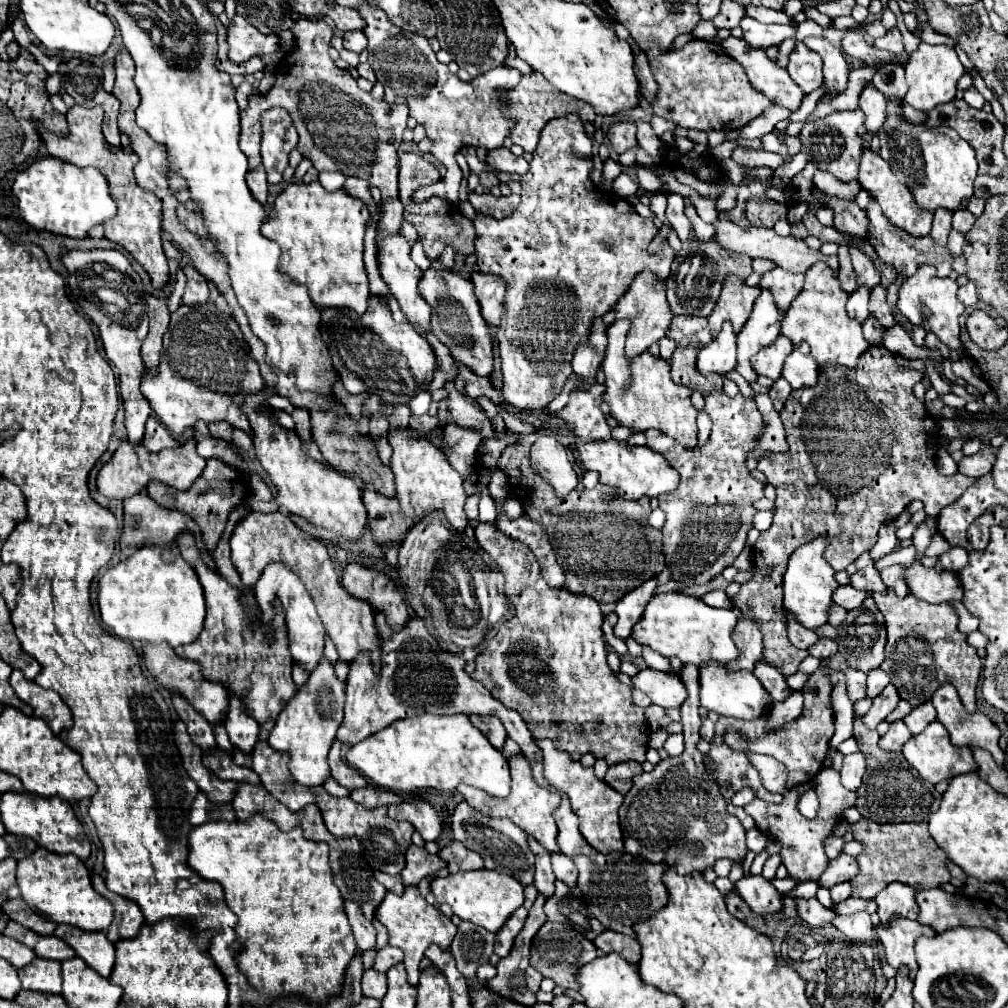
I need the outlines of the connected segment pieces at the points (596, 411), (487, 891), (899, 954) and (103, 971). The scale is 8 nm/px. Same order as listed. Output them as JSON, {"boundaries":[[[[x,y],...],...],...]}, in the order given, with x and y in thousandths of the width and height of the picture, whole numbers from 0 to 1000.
{"boundaries":[[[[587,381],[581,387],[569,387],[565,399],[552,409],[554,415],[567,423],[567,431],[581,438],[605,437],[605,423],[595,407],[599,385],[599,381]]],[[[490,863],[454,865],[440,871],[433,871],[429,873],[427,883],[433,893],[444,897],[452,909],[456,909],[458,913],[466,913],[472,919],[478,919],[490,927],[502,917],[508,905],[520,897],[520,881],[514,877],[514,873],[506,871],[504,867],[494,867]]],[[[885,911],[881,919],[871,919],[869,921],[873,935],[877,937],[879,942],[879,952],[885,960],[899,958],[903,962],[903,972],[907,972],[911,956],[907,950],[907,935],[911,929],[927,929],[929,925],[923,919],[915,919],[909,913],[901,911]]],[[[58,917],[54,929],[62,931],[75,948],[81,950],[91,962],[107,970],[113,958],[113,937],[105,931],[103,925],[83,925],[67,917]]]]}

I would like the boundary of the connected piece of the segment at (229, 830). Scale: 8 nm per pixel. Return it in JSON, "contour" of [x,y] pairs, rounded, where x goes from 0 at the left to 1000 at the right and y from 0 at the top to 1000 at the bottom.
{"contour":[[[254,808],[250,810],[248,813],[242,813],[242,815],[224,815],[224,813],[218,813],[218,815],[204,815],[204,817],[198,817],[194,819],[190,825],[188,825],[188,849],[187,849],[187,857],[190,863],[194,863],[200,871],[204,873],[214,873],[220,881],[222,881],[222,891],[224,891],[224,897],[228,899],[228,903],[236,909],[236,917],[234,917],[234,935],[232,935],[232,942],[234,942],[234,954],[236,954],[236,962],[246,970],[248,978],[252,978],[254,982],[260,982],[264,984],[264,988],[268,990],[278,990],[278,988],[298,988],[310,996],[319,996],[323,998],[323,994],[337,986],[339,982],[339,974],[341,974],[341,966],[343,966],[343,960],[347,956],[347,952],[353,948],[353,935],[351,935],[351,929],[347,925],[347,917],[345,917],[345,911],[341,907],[341,893],[337,889],[337,883],[331,879],[329,875],[329,865],[327,865],[327,857],[325,857],[325,839],[319,837],[319,835],[310,835],[310,833],[304,833],[300,829],[300,821],[292,821],[288,825],[280,825],[276,823],[276,819],[268,813],[264,813],[262,810]]]}

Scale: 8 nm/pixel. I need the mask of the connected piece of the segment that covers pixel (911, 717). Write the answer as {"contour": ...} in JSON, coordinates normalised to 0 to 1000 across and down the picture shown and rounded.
{"contour":[[[917,696],[915,700],[911,700],[911,702],[907,702],[899,712],[897,712],[897,716],[899,716],[899,720],[901,720],[901,724],[905,726],[905,728],[913,728],[923,716],[927,716],[929,714],[929,704],[927,704],[927,700],[925,700],[925,696]]]}

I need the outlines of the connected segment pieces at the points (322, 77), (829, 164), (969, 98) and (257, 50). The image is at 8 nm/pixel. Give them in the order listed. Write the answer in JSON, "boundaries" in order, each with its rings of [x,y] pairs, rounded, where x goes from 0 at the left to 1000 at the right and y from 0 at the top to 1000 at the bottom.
{"boundaries":[[[[294,20],[290,34],[294,36],[294,50],[292,54],[284,56],[284,62],[278,62],[274,67],[274,81],[266,93],[248,95],[244,109],[240,115],[240,135],[238,135],[238,147],[246,157],[248,167],[254,167],[258,163],[258,113],[262,109],[268,109],[270,105],[280,105],[286,109],[286,113],[292,119],[292,125],[298,133],[296,151],[306,157],[315,171],[321,169],[333,169],[341,175],[355,175],[377,187],[379,190],[379,216],[375,222],[377,232],[393,232],[399,226],[399,212],[401,204],[395,196],[395,145],[399,143],[399,133],[403,129],[405,119],[405,105],[403,103],[385,103],[383,99],[371,99],[365,91],[359,91],[353,83],[353,77],[349,77],[343,69],[333,67],[331,60],[325,56],[329,28],[321,22],[308,22],[308,20]]],[[[855,109],[847,111],[827,111],[821,117],[802,121],[794,129],[794,141],[796,141],[796,151],[810,163],[812,169],[823,171],[829,179],[833,181],[843,181],[851,175],[851,163],[853,163],[853,153],[855,153],[855,135],[851,133],[853,127],[857,125],[857,113]]],[[[962,85],[958,91],[956,91],[956,99],[964,105],[964,107],[974,107],[976,105],[976,95],[966,87],[966,85]]],[[[234,14],[230,18],[230,24],[226,26],[226,44],[228,44],[228,60],[238,63],[252,56],[264,56],[278,52],[276,36],[272,34],[260,34],[256,28],[244,22],[242,16]]]]}

